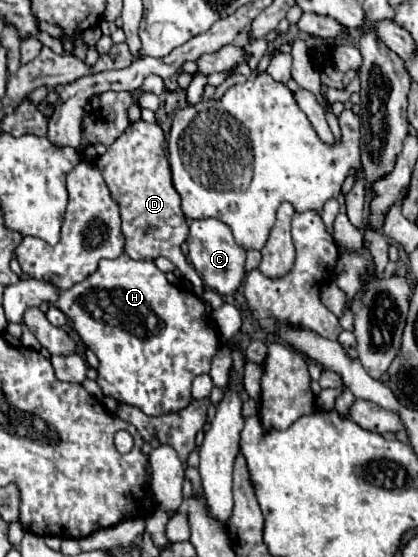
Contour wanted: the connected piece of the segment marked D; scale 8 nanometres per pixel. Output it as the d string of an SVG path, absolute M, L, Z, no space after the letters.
M144 120L132 122L108 150L96 160L98 170L110 190L112 200L120 208L122 234L124 234L124 254L132 260L156 260L164 256L172 260L180 274L194 284L194 294L200 296L204 290L202 278L186 262L180 246L188 238L186 216L180 208L180 194L172 184L172 174L168 158L164 152L164 132L158 124L148 124Z

